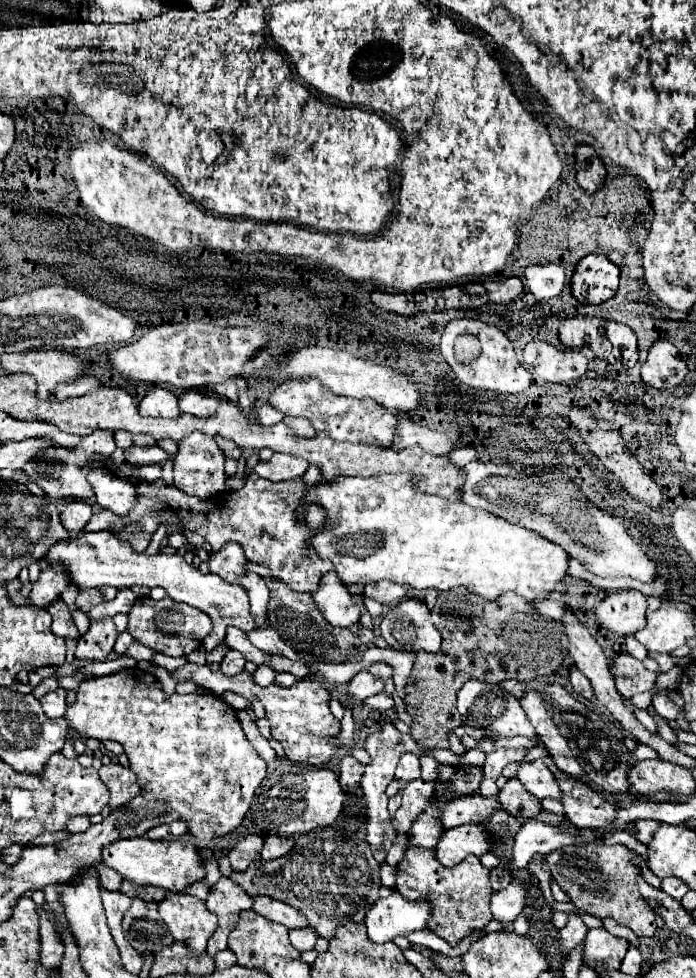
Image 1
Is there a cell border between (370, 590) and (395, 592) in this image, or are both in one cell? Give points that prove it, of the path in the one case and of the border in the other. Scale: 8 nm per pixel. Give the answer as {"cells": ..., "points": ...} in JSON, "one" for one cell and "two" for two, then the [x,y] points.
{"cells":"one","points":[[383,597]]}

